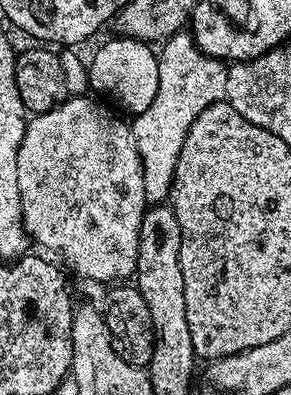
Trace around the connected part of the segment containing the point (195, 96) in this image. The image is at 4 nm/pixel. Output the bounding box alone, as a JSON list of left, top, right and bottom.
[132,31,228,205]

